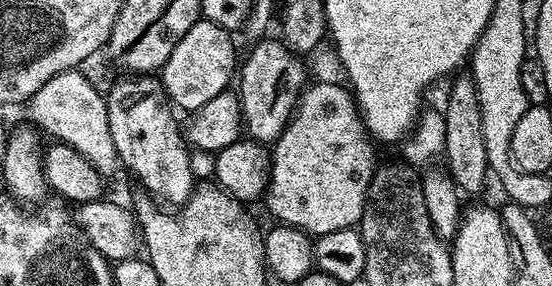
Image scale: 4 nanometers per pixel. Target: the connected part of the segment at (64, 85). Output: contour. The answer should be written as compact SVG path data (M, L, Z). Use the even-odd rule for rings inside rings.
M68 69L66 73L55 75L43 83L27 102L29 108L28 120L46 138L54 142L70 145L83 155L97 168L97 172L102 175L113 173L119 169L115 143L111 139L111 127L107 123L107 107L105 97L81 74L77 69Z

